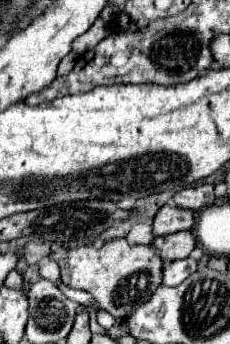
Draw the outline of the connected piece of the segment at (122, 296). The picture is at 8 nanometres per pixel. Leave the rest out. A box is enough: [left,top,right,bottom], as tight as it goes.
[52,239,162,319]

